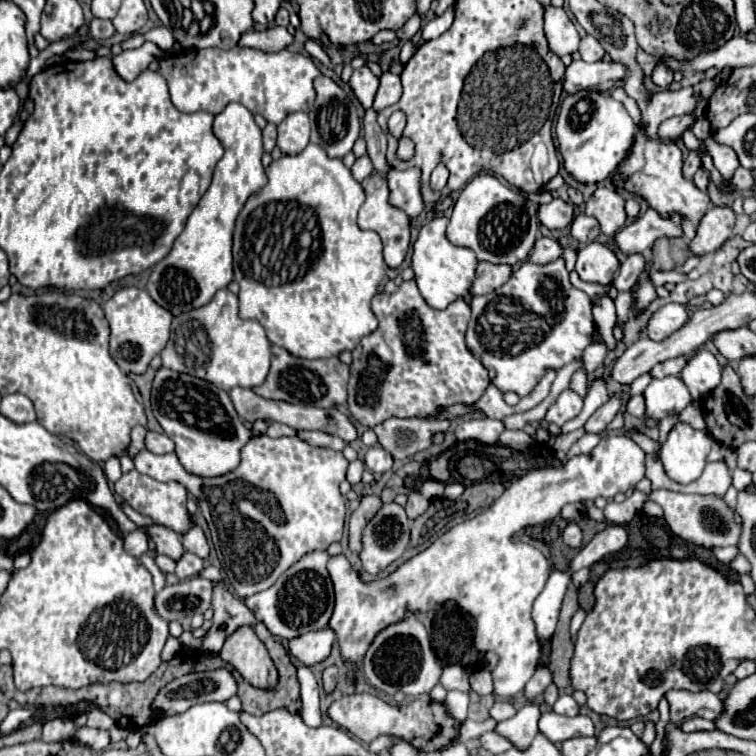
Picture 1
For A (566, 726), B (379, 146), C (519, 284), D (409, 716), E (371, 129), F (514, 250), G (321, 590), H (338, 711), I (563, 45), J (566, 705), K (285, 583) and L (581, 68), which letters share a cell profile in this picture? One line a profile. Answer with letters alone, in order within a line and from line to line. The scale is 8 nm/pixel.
A
B E
C
D H
F
G K
I
J
L

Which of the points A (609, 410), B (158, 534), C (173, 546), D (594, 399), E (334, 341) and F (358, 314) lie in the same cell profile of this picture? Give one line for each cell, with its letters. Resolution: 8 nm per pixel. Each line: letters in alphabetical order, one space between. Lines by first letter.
A
B C
D
E F

